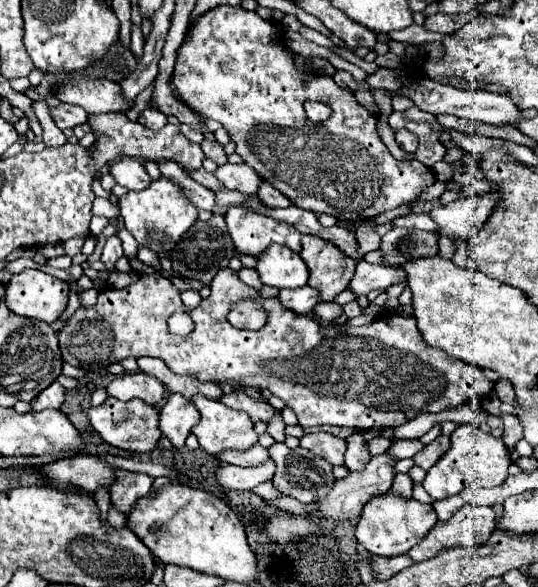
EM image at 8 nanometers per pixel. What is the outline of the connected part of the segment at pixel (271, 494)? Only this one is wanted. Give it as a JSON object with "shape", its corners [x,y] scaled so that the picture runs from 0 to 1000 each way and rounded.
{"shape":[[[489,821],[489,825],[474,828],[474,831],[470,831],[470,842],[478,842],[478,845],[489,848],[489,852],[515,852],[515,848],[526,845],[526,842],[519,842],[519,835],[511,835],[507,821]]]}

